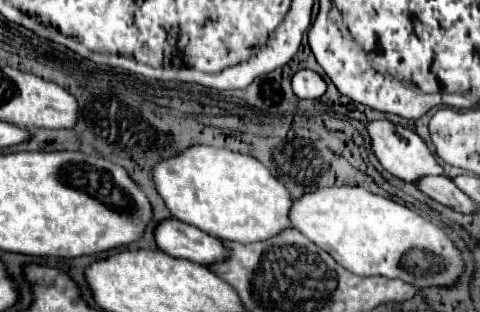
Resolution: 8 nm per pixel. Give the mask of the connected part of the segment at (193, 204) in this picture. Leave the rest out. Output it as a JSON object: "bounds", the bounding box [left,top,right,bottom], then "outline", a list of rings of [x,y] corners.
{"bounds":[153,146,293,244],"outline":[[[191,146],[183,154],[159,162],[153,168],[153,178],[173,218],[217,238],[251,244],[293,228],[289,222],[293,196],[287,186],[253,156],[227,148]]]}

